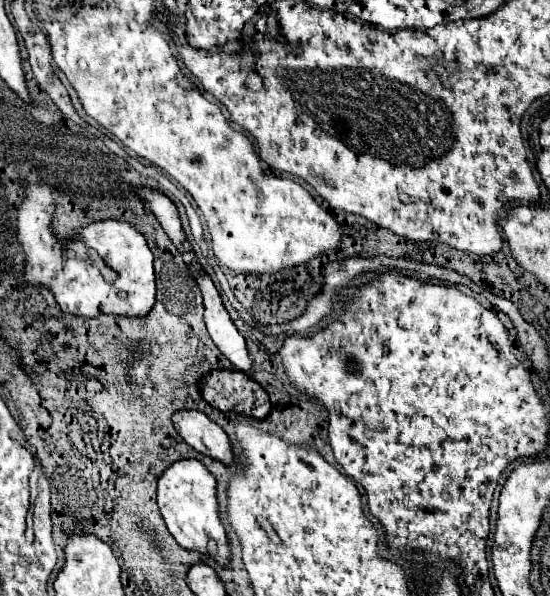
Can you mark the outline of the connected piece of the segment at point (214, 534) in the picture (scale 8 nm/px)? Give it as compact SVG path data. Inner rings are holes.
M198 459L176 461L160 475L156 503L158 503L162 519L166 521L168 529L170 529L172 537L178 541L178 545L182 545L184 549L198 549L200 553L206 553L208 543L214 541L218 547L214 559L220 565L228 565L230 547L228 547L226 531L224 531L224 527L220 523L220 515L218 515L216 479Z

